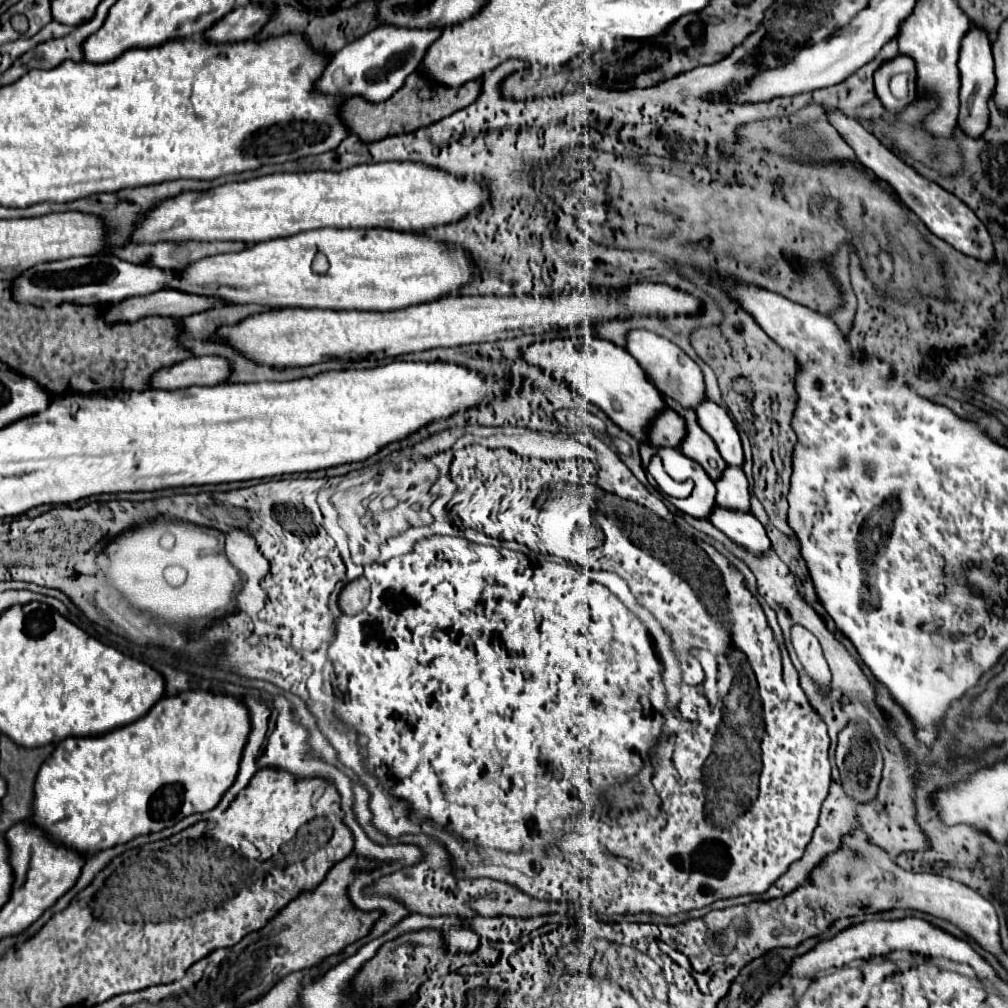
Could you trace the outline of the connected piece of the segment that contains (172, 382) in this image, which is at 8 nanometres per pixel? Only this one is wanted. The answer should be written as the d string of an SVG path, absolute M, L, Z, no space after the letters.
M191 357L173 367L159 369L149 381L153 389L185 389L193 385L219 385L229 377L229 361L223 357Z

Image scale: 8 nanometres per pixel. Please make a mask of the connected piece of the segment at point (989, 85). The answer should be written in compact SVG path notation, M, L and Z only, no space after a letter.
M973 29L965 33L959 55L959 71L961 71L961 113L957 125L971 137L979 137L989 125L989 109L987 101L995 89L995 73L993 73L993 55L991 55L991 39L985 29Z

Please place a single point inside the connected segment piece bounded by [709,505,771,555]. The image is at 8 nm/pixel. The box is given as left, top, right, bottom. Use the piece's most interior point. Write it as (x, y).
(743, 528)

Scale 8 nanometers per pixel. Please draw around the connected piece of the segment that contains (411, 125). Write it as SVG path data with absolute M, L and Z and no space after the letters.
M415 71L407 77L405 85L387 101L371 103L371 101L365 101L363 97L349 97L341 107L341 117L349 125L351 133L359 135L363 141L377 141L389 135L409 133L423 125L431 125L459 109L465 109L479 97L479 93L481 93L479 81L467 81L461 87L447 87L447 85L441 85L439 81L429 79L425 73Z

